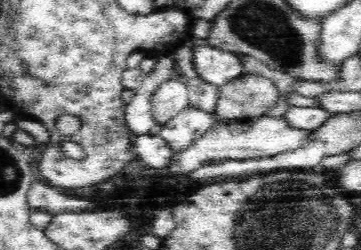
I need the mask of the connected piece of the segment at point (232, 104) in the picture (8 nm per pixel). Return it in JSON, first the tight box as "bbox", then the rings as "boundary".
{"bbox":[214,74,279,121],"boundary":[[[247,74],[220,86],[214,109],[217,121],[236,121],[267,115],[279,92],[271,80],[256,74]]]}

